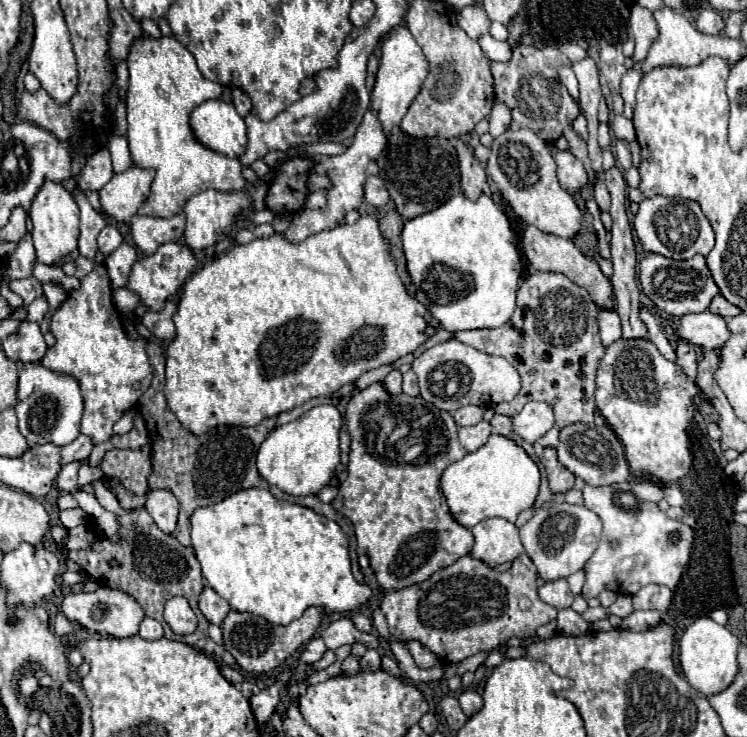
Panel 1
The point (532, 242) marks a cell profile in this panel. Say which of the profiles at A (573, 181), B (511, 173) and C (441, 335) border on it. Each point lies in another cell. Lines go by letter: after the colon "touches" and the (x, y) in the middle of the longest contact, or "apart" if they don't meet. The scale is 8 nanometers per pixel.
A: apart
B: touches (547, 232)
C: apart

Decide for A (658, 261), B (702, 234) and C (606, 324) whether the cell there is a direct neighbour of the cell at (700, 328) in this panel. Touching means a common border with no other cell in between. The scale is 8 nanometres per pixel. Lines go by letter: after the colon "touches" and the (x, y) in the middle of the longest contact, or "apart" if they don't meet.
A: touches (693, 312)
B: apart
C: apart

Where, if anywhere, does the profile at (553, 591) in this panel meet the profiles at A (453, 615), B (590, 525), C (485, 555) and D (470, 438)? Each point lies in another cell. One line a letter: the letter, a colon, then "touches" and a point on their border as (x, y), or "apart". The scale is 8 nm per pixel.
A: touches (544, 601)
B: touches (556, 579)
C: apart
D: apart

